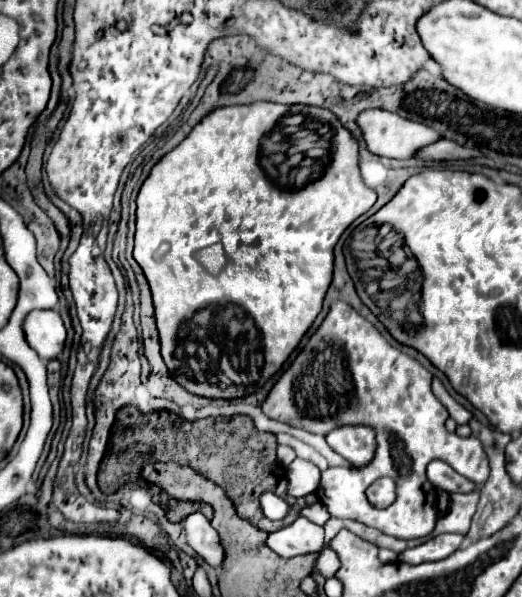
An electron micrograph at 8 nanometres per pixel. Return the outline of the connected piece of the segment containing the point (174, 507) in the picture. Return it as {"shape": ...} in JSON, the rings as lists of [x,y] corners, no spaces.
{"shape":[[[168,502],[168,510],[166,510],[170,522],[174,522],[174,520],[178,522],[192,512],[202,512],[204,516],[208,516],[208,520],[212,518],[212,508],[202,502]]]}

